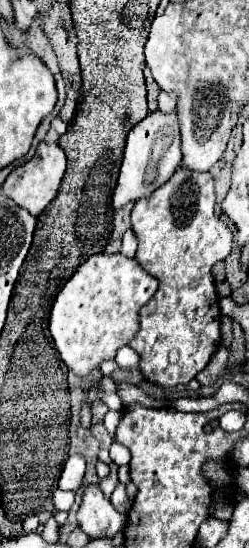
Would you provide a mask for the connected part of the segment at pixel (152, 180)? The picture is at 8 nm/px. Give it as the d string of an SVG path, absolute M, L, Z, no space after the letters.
M148 112L142 122L138 122L128 138L122 158L122 168L118 176L118 184L114 190L114 208L122 208L126 202L136 202L140 198L150 196L158 186L162 186L178 168L182 162L182 150L180 150L180 126L178 126L178 114L176 112Z

